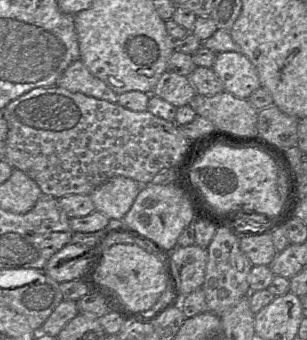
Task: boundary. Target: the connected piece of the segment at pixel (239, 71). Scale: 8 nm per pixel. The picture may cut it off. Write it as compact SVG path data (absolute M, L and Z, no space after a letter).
M221 52L211 67L219 77L224 91L247 99L260 85L257 71L241 52Z

